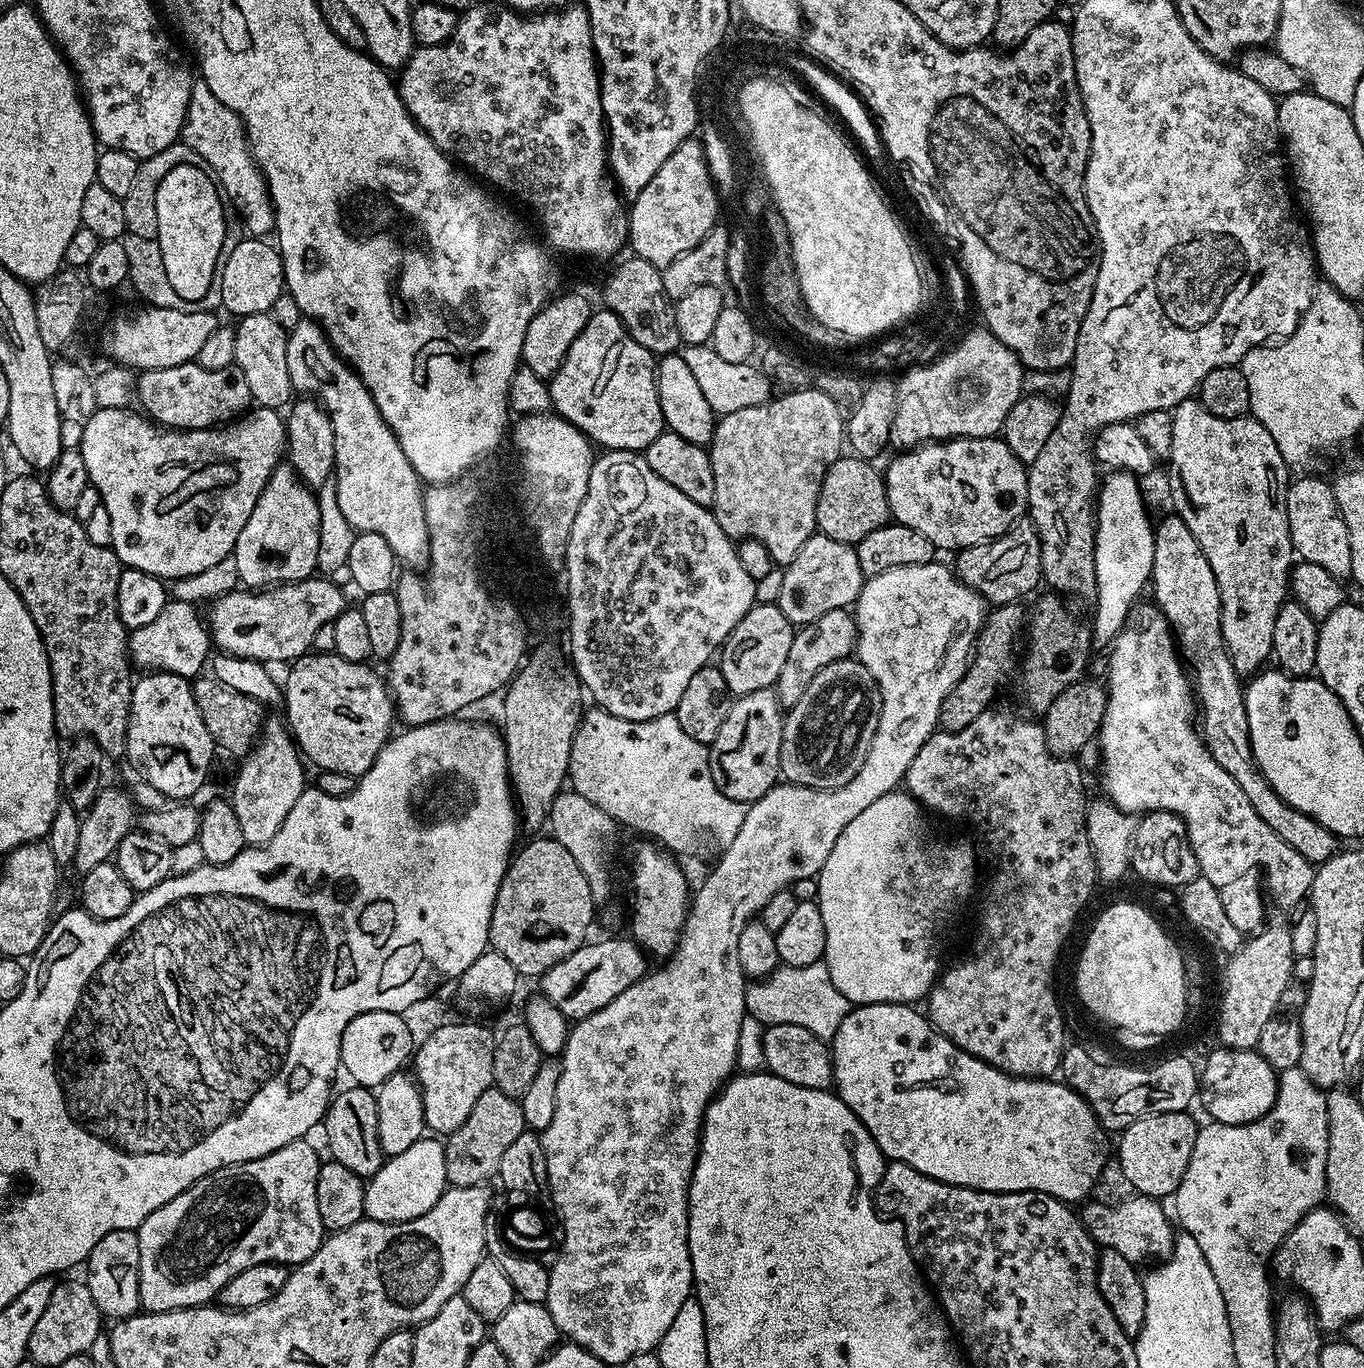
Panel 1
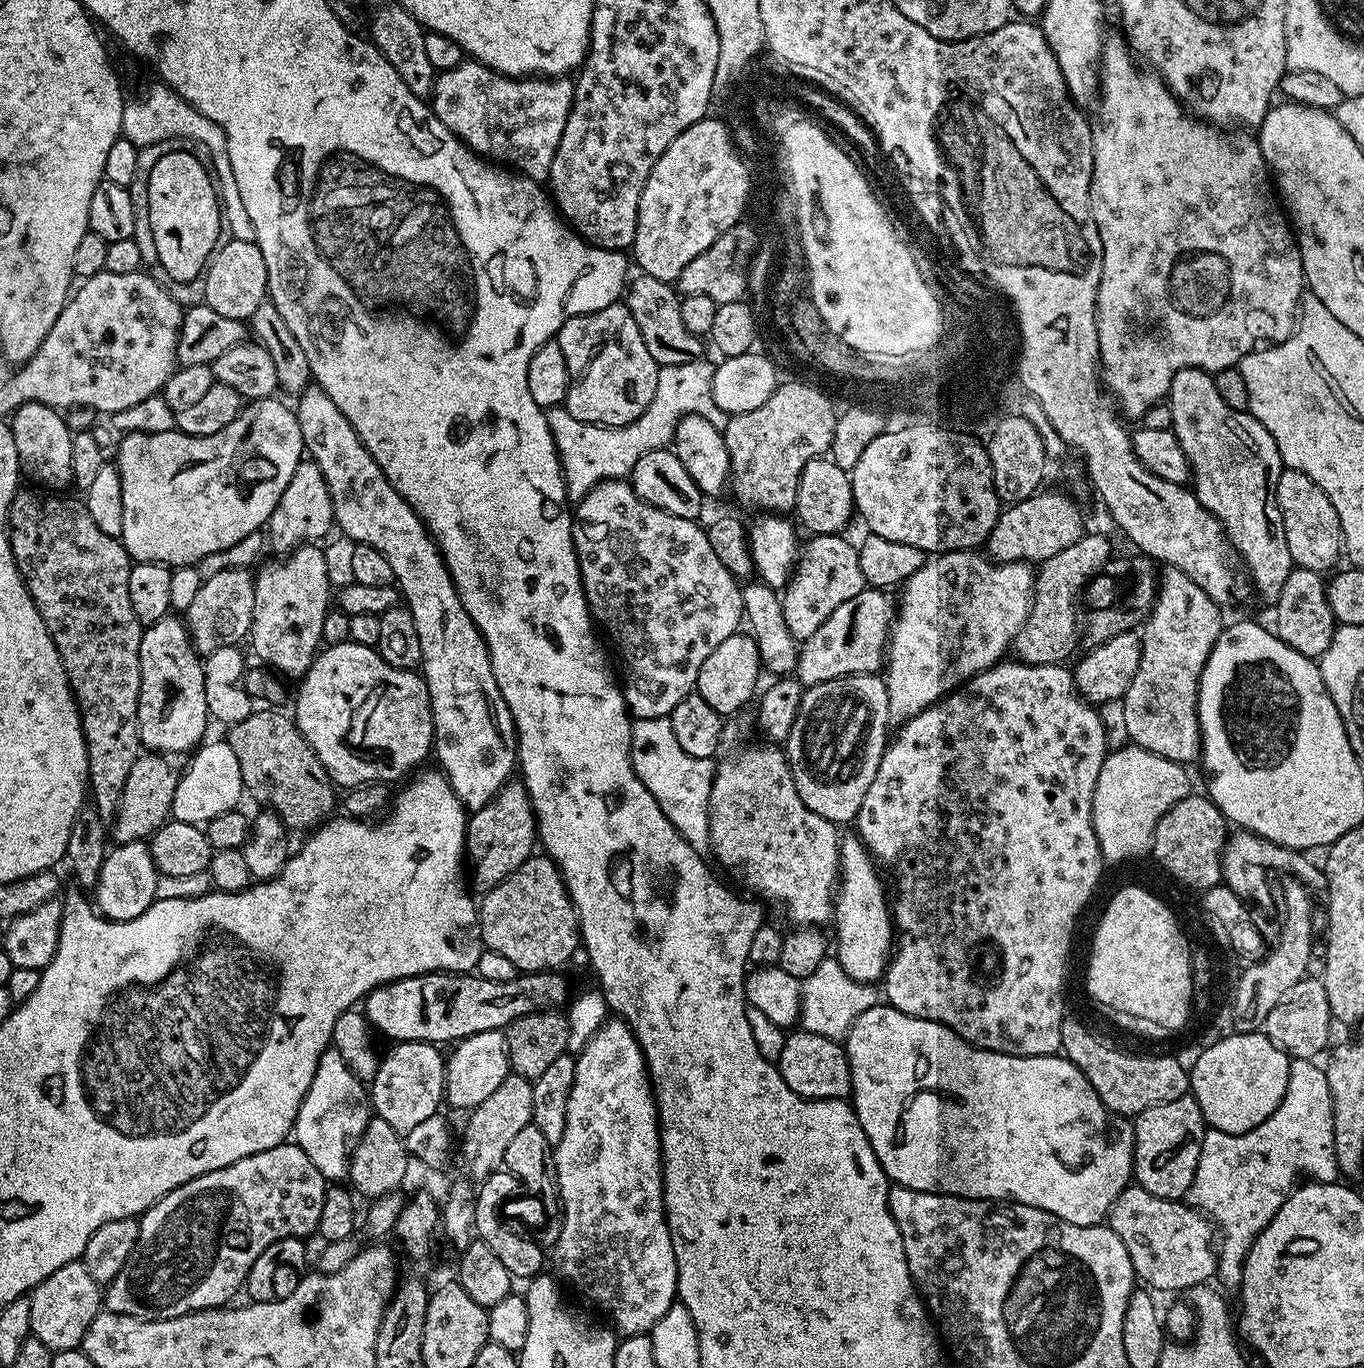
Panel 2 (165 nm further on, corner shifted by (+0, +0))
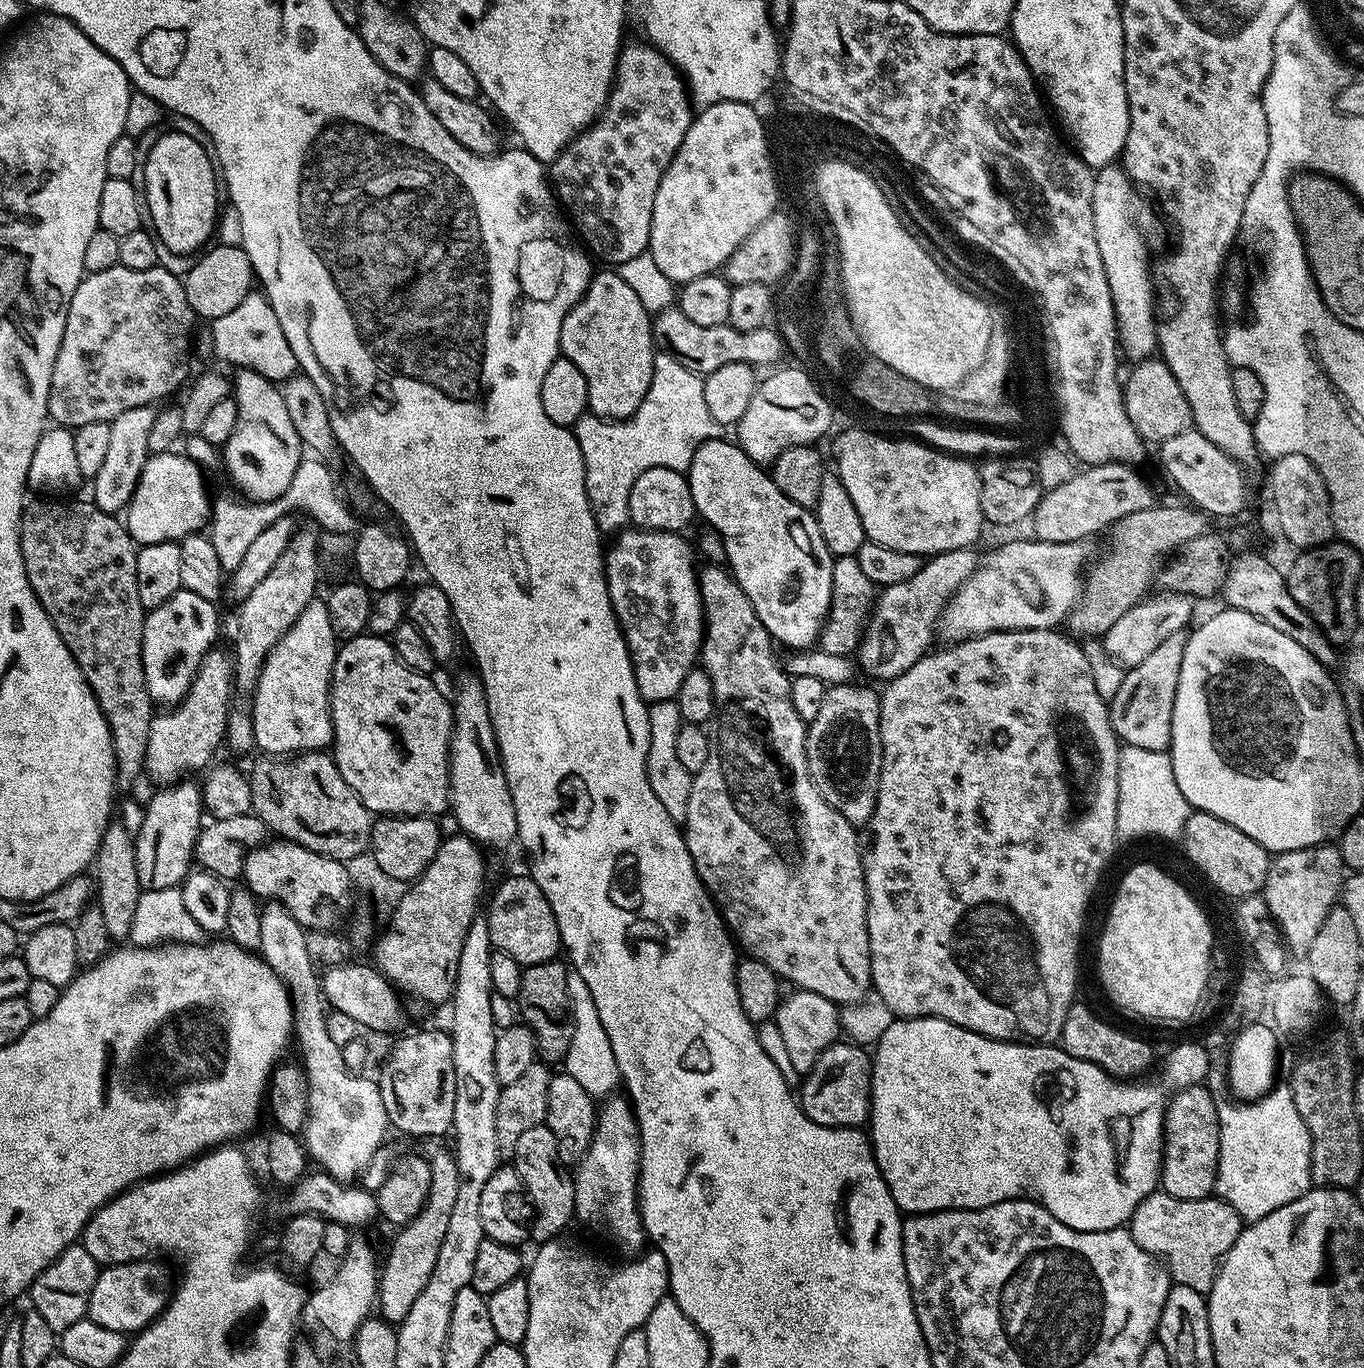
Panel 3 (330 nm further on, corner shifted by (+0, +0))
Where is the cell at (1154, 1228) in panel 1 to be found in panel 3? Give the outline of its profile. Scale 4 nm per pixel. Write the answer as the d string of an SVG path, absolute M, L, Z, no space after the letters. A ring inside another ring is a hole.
M1157 1190L1138 1202L1126 1227L1134 1242L1138 1242L1142 1250L1156 1257L1167 1268L1169 1277L1175 1283L1207 1294L1221 1260L1238 1238L1242 1221L1238 1210L1225 1200L1183 1200Z

